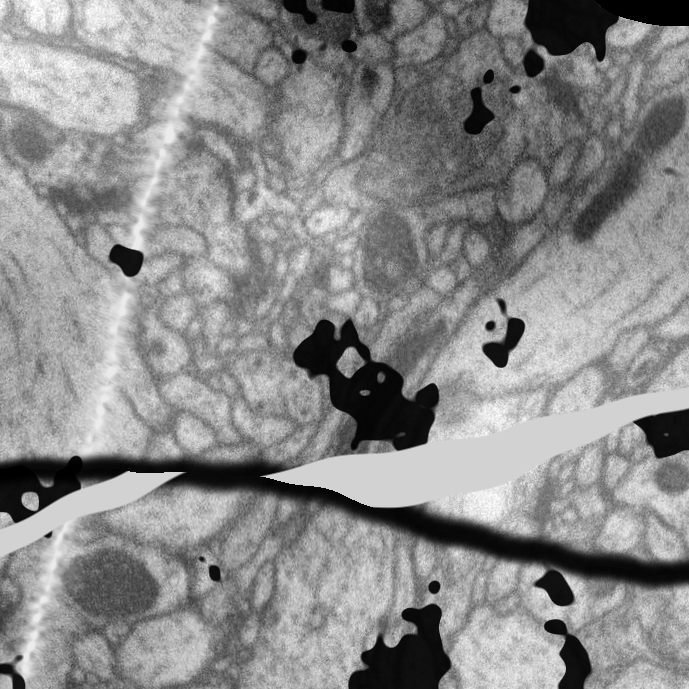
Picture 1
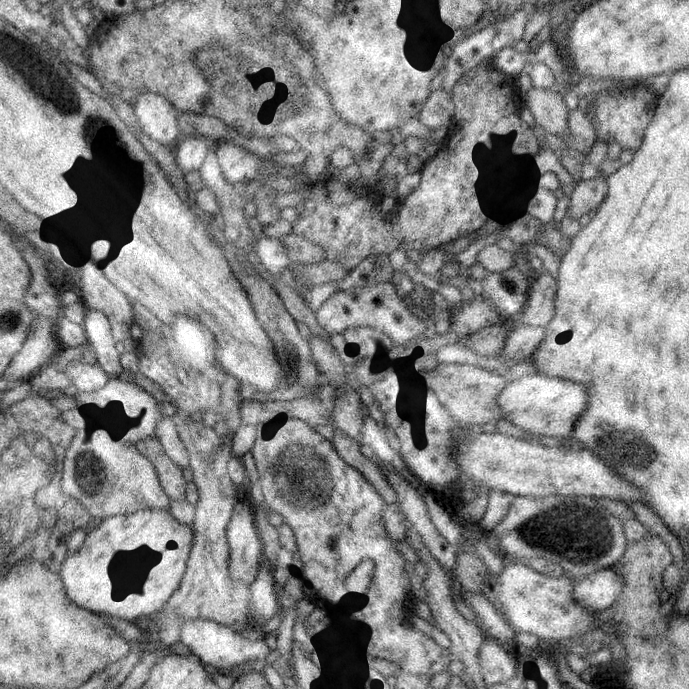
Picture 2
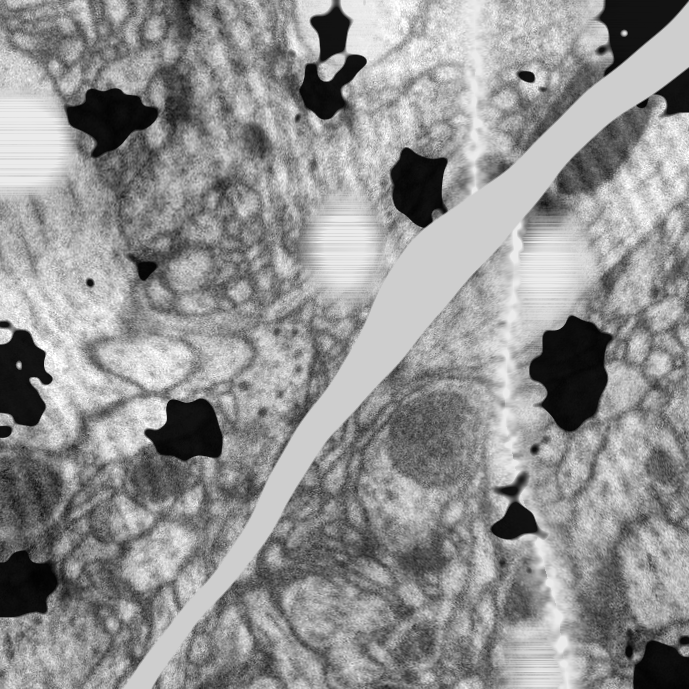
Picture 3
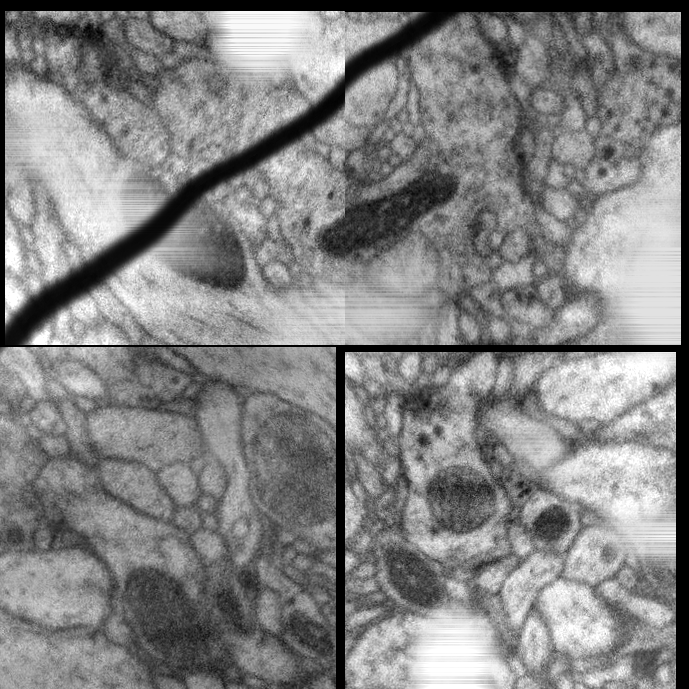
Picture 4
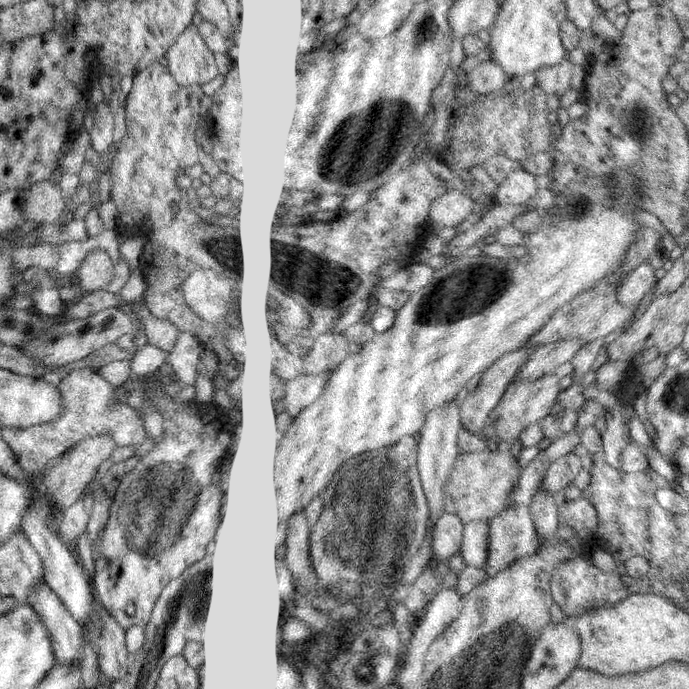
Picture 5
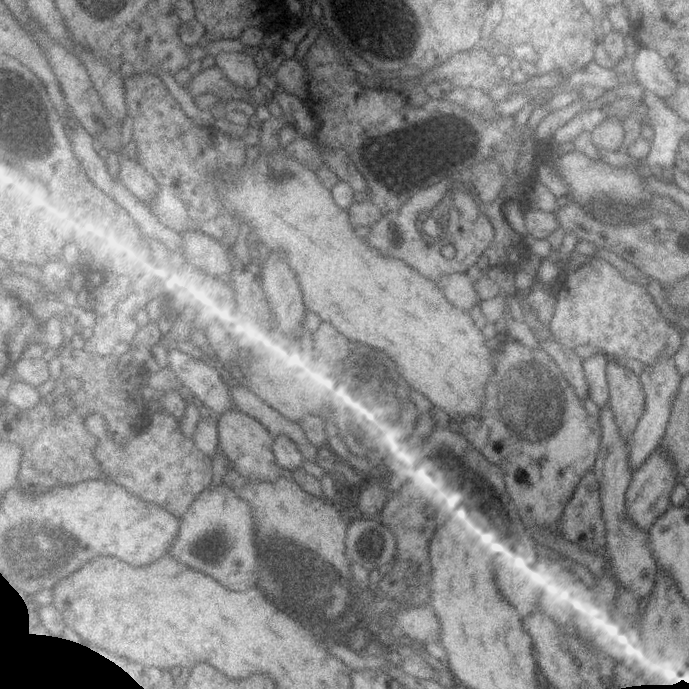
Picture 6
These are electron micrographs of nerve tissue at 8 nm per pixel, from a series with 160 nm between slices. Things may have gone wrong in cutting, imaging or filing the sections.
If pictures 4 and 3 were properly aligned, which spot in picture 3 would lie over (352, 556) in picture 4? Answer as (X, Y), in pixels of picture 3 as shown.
(380, 515)

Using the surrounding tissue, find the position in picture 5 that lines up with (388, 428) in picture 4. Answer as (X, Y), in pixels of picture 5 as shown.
(288, 433)

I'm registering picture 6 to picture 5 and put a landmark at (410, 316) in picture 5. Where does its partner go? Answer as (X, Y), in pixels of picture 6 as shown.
(317, 188)

